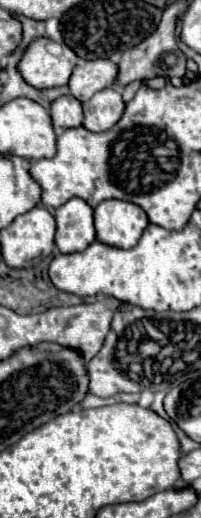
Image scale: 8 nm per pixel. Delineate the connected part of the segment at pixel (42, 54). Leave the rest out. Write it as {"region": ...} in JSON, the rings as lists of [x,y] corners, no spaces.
{"region":[[[35,38],[25,50],[23,56],[17,64],[17,72],[21,74],[21,78],[33,86],[33,88],[55,88],[55,86],[63,86],[69,80],[69,72],[73,72],[77,64],[77,54],[65,44],[65,42],[53,42],[49,38]]]}

